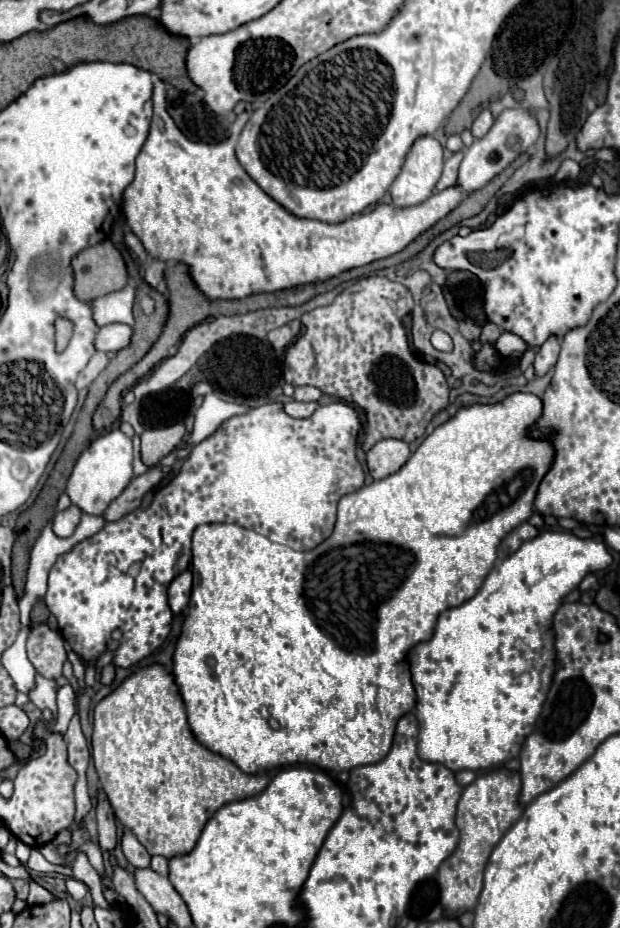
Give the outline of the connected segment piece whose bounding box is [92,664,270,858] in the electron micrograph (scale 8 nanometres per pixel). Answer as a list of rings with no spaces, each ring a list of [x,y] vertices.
[[[146,666],[128,676],[110,696],[94,708],[94,734],[92,734],[92,760],[122,826],[132,832],[150,856],[184,856],[194,850],[208,818],[230,800],[244,800],[260,794],[268,786],[266,774],[244,774],[226,758],[206,750],[190,732],[186,710],[174,678],[162,666]]]

